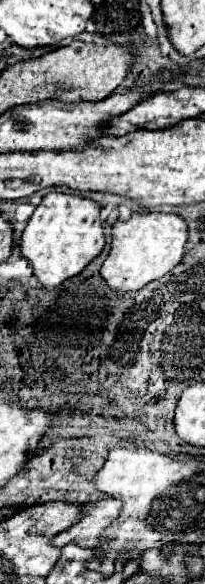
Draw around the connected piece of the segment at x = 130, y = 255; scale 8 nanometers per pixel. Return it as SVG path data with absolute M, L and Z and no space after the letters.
M134 212L126 222L118 220L112 226L112 244L110 244L112 248L100 268L100 274L110 284L112 290L120 292L140 290L148 282L168 274L184 258L186 240L188 240L188 226L182 216L164 212L144 212L144 214Z

